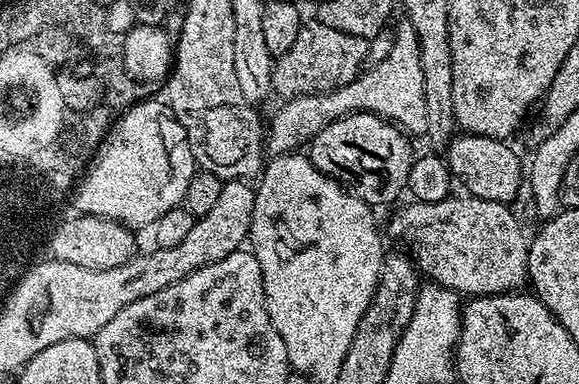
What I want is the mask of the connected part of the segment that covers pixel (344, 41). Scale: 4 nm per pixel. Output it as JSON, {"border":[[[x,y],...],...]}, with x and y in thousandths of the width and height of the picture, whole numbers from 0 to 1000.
{"border":[[[546,55],[528,57],[516,96],[504,109],[503,128],[477,146],[468,206],[470,240],[491,263],[513,250],[561,245],[603,219],[632,172],[636,122],[636,109],[620,96],[585,86],[585,76],[572,76],[568,65]]]}

